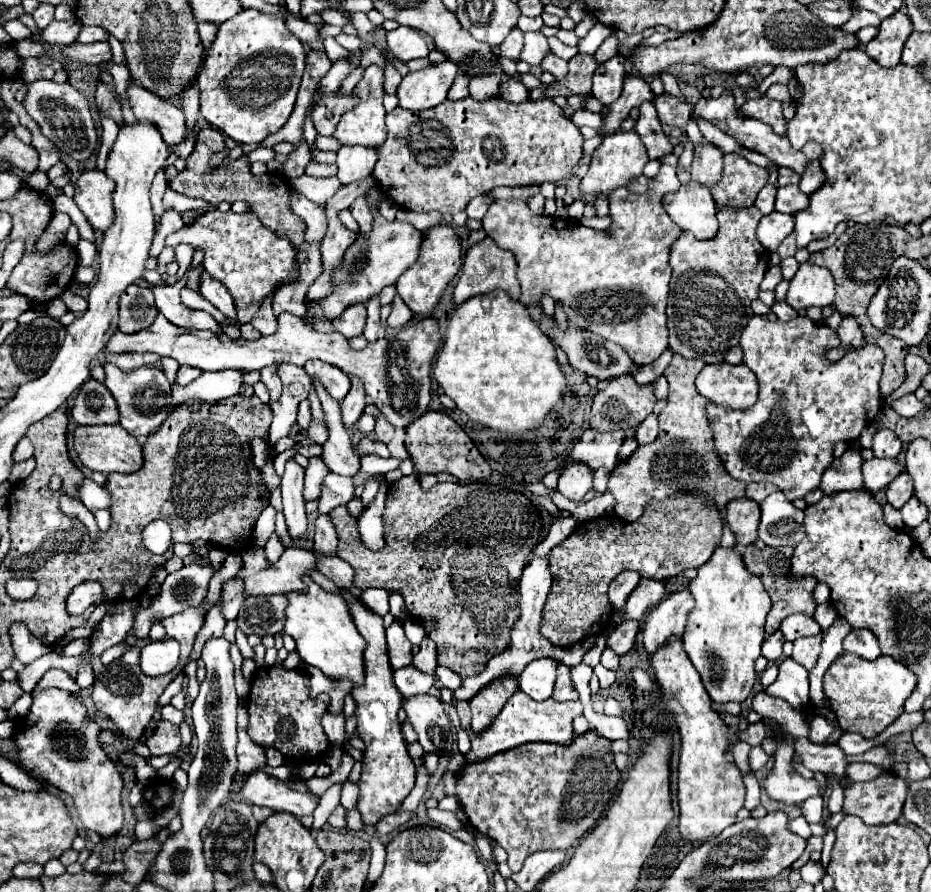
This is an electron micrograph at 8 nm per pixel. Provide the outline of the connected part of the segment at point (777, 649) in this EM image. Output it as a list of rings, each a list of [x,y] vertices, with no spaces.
[[[780,631],[766,637],[766,641],[762,643],[762,657],[766,657],[768,661],[778,661],[782,657],[782,643],[784,643],[784,637]]]

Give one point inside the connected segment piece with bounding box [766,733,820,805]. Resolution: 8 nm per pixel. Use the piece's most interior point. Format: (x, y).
(783, 784)

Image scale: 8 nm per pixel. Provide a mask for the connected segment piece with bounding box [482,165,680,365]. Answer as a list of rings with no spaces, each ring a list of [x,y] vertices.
[[[662,165],[658,175],[650,179],[650,191],[646,195],[636,195],[636,193],[630,193],[628,189],[616,189],[609,195],[609,208],[610,217],[612,217],[612,225],[608,227],[608,233],[606,235],[604,231],[596,231],[596,229],[590,229],[590,227],[584,227],[582,223],[578,221],[572,221],[572,219],[560,219],[560,217],[548,217],[548,215],[536,215],[528,209],[526,205],[526,199],[500,199],[500,201],[494,201],[486,213],[486,217],[482,219],[482,227],[486,231],[488,237],[494,239],[494,243],[502,249],[508,249],[514,253],[516,257],[516,265],[518,265],[518,281],[522,285],[522,297],[520,301],[524,305],[528,303],[538,303],[542,293],[550,293],[556,301],[560,301],[564,305],[564,311],[566,311],[566,317],[572,321],[572,325],[576,325],[578,329],[586,329],[586,331],[592,331],[592,333],[598,333],[602,335],[604,339],[612,341],[612,343],[618,343],[634,361],[638,361],[636,365],[648,365],[652,363],[666,347],[668,347],[668,329],[666,329],[666,299],[668,299],[668,283],[670,283],[670,275],[672,275],[672,269],[670,269],[670,263],[668,263],[668,249],[672,245],[672,241],[678,237],[680,229],[678,225],[668,217],[668,213],[664,211],[662,207],[662,197],[670,191],[678,191],[680,189],[680,181],[676,177],[676,169],[670,167],[670,165]]]

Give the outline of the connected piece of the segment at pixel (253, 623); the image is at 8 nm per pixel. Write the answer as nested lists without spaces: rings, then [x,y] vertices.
[[[260,595],[248,597],[238,613],[238,627],[250,635],[276,635],[284,627],[284,609],[288,605],[286,595]]]

